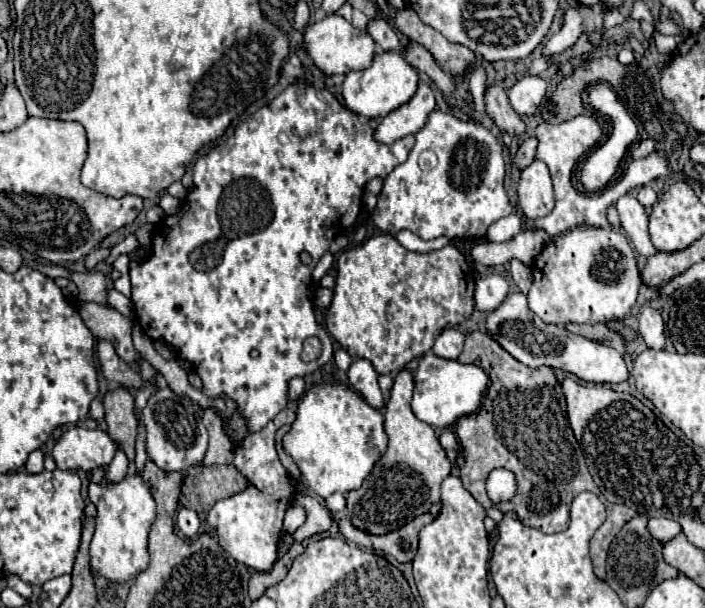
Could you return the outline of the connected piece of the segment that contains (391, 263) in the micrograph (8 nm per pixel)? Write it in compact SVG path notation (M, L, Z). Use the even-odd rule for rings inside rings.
M382 233L354 249L342 251L336 257L336 271L334 299L326 315L326 329L350 357L366 357L380 375L396 375L412 359L430 351L434 339L446 327L460 325L474 311L474 271L452 245L422 255L406 251L392 235Z

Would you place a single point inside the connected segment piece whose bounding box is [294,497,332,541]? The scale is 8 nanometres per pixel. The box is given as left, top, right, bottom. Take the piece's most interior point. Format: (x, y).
(319, 519)

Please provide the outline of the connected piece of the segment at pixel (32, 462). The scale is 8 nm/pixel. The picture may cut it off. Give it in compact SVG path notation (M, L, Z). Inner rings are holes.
M38 449L38 451L32 451L24 467L26 467L28 473L40 473L40 471L44 471L44 457L42 457L42 451L40 451L40 449Z

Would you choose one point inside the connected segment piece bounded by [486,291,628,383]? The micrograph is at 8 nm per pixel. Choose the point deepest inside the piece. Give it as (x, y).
(513, 326)

